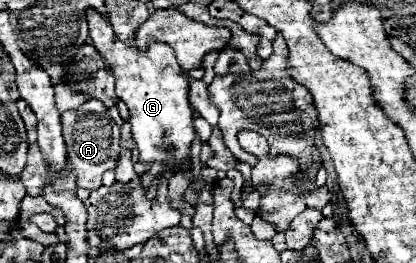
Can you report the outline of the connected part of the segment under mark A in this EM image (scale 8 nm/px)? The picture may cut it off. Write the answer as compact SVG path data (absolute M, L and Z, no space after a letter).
M90 99L78 109L62 113L62 133L66 141L68 165L66 171L76 175L76 185L84 189L98 189L106 169L116 169L120 155L120 127L112 121L106 105L98 99Z

